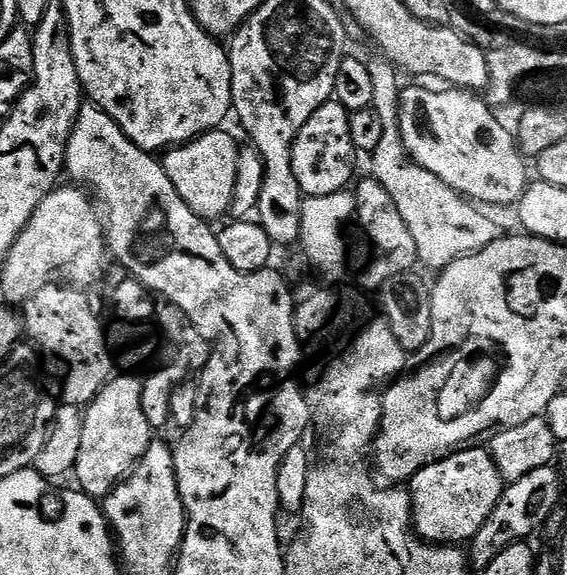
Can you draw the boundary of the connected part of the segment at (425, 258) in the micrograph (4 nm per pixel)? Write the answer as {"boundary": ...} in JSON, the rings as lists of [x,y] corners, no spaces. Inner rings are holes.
{"boundary":[[[379,52],[363,55],[366,68],[374,76],[374,96],[372,108],[382,117],[382,139],[370,156],[371,175],[384,186],[406,222],[415,240],[416,256],[434,270],[447,267],[462,255],[476,253],[501,237],[502,230],[488,216],[482,214],[463,195],[449,188],[444,181],[428,172],[413,161],[404,147],[400,130],[400,91],[401,83],[396,83],[397,67]]]}

